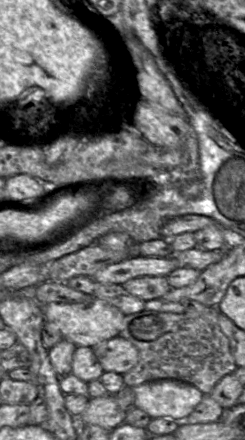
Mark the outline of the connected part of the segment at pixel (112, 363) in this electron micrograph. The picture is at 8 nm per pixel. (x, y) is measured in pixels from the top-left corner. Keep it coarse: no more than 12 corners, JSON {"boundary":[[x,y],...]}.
{"boundary":[[121,336],[93,350],[105,372],[124,375],[139,361]]}

